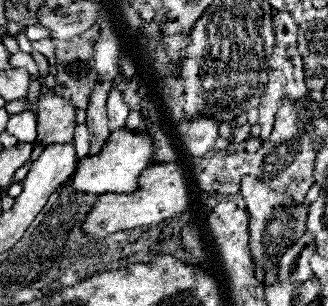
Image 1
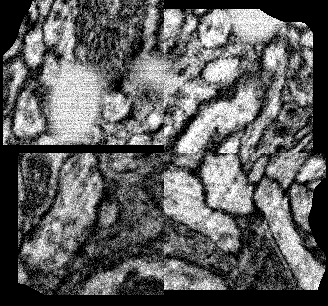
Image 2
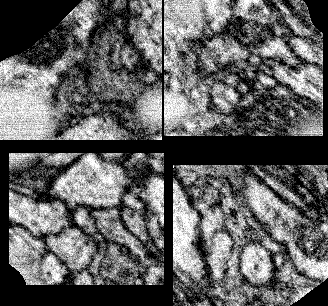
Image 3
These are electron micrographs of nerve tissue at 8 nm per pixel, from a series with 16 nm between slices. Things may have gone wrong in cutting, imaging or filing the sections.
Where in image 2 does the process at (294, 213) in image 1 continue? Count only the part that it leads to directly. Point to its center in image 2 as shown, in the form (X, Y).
(42, 163)

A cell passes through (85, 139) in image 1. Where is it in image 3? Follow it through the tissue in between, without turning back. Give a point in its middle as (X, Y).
(81, 217)

